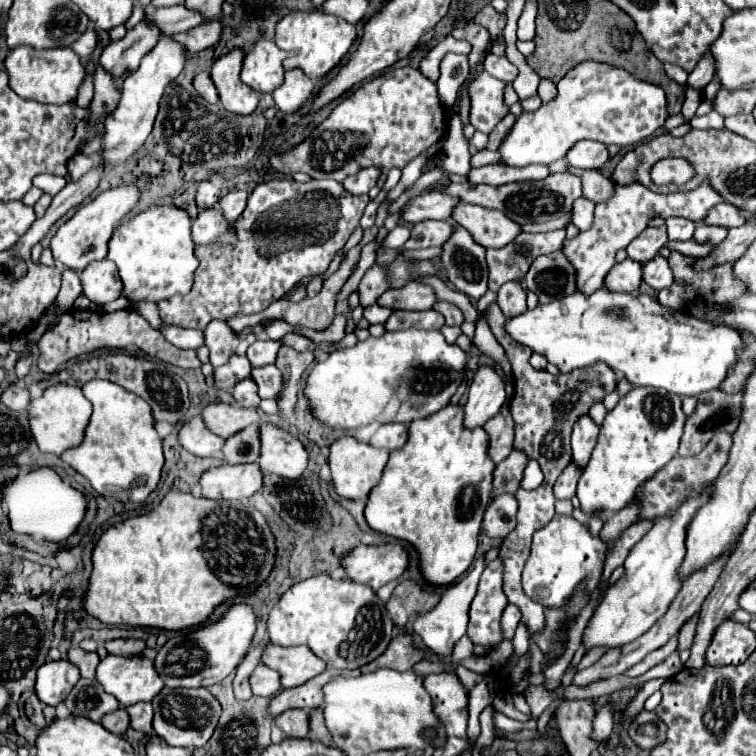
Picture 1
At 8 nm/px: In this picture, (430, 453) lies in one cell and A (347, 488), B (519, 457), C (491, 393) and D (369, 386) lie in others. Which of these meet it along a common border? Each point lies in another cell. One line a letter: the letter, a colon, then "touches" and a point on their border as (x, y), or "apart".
A: touches (380, 477)
B: touches (492, 480)
C: touches (463, 420)
D: touches (428, 416)

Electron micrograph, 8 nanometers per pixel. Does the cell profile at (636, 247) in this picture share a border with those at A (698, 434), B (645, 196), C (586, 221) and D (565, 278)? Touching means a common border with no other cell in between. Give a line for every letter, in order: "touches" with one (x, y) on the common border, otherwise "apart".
A: apart
B: touches (635, 238)
C: apart
D: apart

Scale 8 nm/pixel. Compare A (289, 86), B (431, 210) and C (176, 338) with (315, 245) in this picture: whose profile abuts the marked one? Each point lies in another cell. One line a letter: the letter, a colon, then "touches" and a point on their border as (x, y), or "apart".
A: apart
B: apart
C: touches (183, 326)

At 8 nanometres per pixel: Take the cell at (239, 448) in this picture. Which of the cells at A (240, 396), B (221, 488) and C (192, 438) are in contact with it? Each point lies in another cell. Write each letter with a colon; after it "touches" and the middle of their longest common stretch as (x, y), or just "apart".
A: apart
B: touches (239, 463)
C: touches (223, 446)

